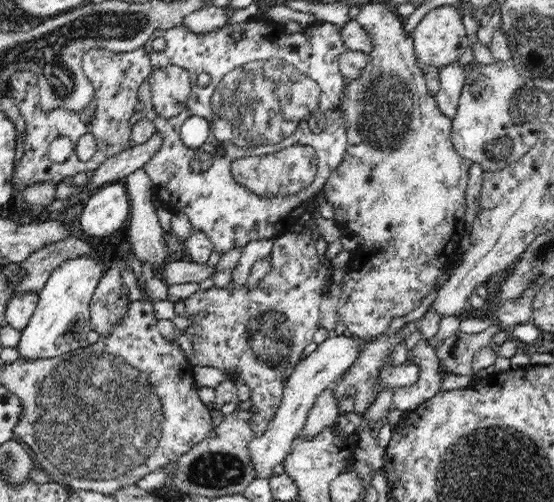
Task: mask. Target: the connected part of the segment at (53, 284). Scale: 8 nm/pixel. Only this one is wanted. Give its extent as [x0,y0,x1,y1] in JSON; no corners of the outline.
[18,252,111,359]

